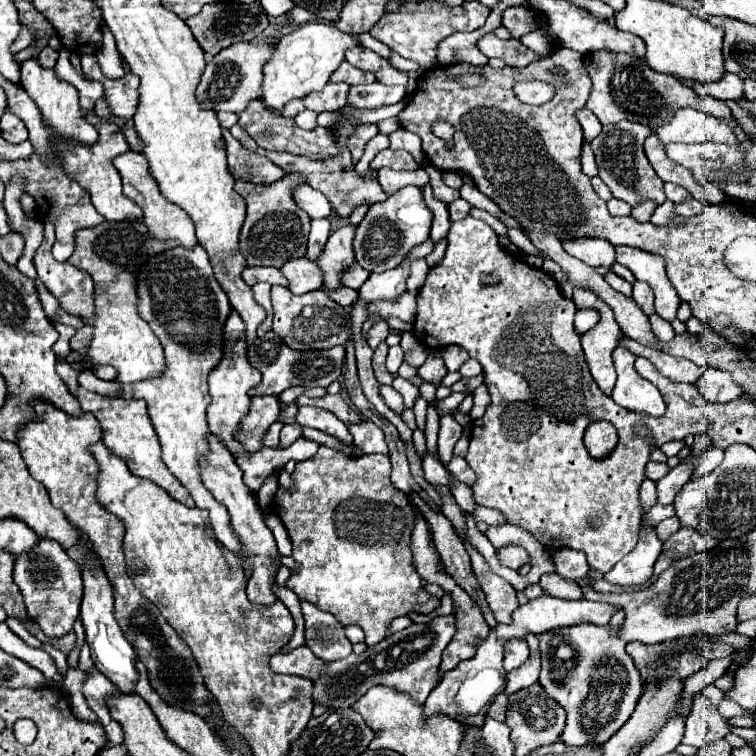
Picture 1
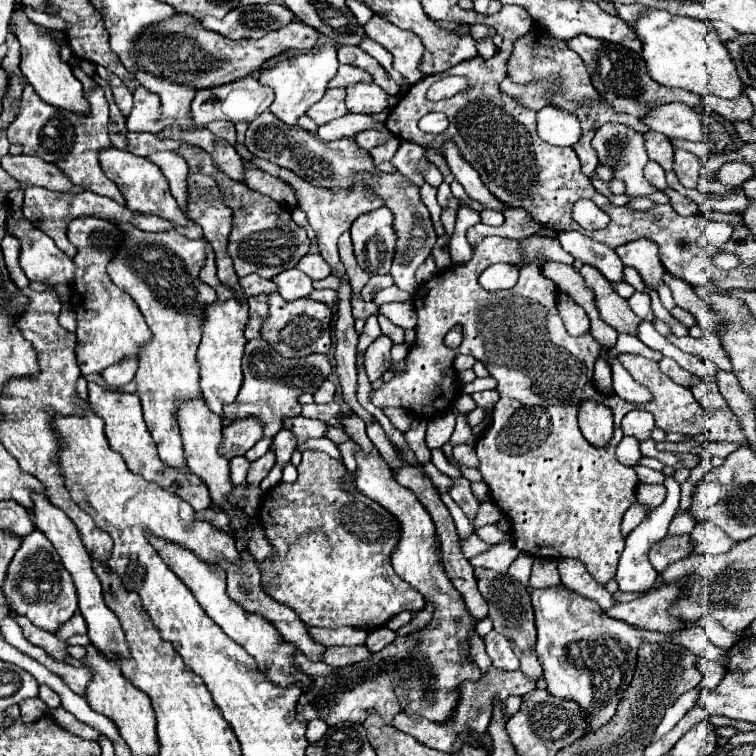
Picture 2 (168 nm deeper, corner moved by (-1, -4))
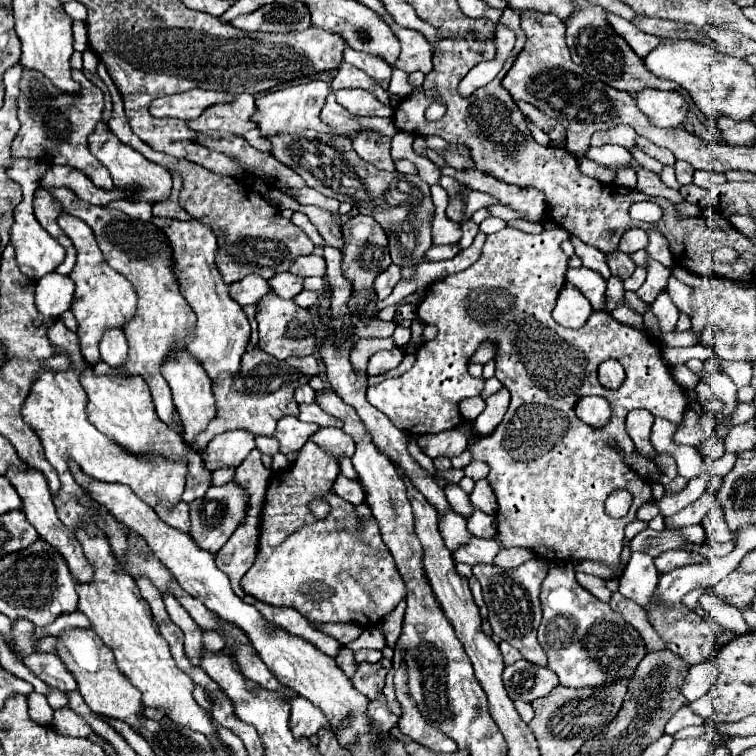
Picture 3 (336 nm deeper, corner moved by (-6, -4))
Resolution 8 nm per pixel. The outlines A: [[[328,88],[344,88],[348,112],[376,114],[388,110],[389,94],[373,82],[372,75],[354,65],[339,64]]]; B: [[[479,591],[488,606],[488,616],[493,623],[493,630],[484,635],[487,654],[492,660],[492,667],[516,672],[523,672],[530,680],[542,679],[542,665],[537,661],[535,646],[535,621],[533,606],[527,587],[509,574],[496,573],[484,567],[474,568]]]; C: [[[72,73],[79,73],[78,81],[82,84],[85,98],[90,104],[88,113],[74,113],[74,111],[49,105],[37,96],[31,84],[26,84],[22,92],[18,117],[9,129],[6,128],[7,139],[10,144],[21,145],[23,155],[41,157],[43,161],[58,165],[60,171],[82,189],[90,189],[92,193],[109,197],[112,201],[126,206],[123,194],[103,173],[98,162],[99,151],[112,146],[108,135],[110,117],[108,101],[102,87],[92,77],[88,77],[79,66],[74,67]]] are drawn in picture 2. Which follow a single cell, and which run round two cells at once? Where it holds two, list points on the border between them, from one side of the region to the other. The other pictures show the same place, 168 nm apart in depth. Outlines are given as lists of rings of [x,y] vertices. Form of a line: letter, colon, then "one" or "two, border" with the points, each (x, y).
A: two, border (372, 82), (354, 82), (344, 88)
B: two, border (493, 630), (502, 634), (510, 643), (512, 651), (519, 661), (519, 670)
C: one

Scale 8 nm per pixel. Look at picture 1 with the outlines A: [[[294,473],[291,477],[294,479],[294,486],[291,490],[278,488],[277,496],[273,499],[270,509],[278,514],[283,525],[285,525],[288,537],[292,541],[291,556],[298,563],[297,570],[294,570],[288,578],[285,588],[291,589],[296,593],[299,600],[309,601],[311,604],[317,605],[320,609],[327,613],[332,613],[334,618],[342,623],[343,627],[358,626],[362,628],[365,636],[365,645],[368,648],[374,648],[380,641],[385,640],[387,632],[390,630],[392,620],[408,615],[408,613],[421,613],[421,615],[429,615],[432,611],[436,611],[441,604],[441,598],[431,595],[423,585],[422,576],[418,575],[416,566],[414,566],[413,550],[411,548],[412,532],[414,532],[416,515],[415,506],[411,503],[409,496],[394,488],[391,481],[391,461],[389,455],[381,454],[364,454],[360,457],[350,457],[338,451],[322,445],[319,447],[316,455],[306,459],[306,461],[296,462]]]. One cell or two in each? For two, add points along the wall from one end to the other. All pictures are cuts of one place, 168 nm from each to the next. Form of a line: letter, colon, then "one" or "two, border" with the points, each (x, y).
A: one

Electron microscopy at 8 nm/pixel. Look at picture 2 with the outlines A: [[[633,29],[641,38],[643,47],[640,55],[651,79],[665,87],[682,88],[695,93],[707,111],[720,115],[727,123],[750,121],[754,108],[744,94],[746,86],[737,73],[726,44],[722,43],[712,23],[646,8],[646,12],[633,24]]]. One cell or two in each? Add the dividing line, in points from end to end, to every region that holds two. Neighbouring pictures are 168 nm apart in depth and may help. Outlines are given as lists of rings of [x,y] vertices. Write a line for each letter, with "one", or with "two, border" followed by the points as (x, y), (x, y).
A: two, border (743, 94), (736, 99), (710, 95), (704, 96), (700, 100)

